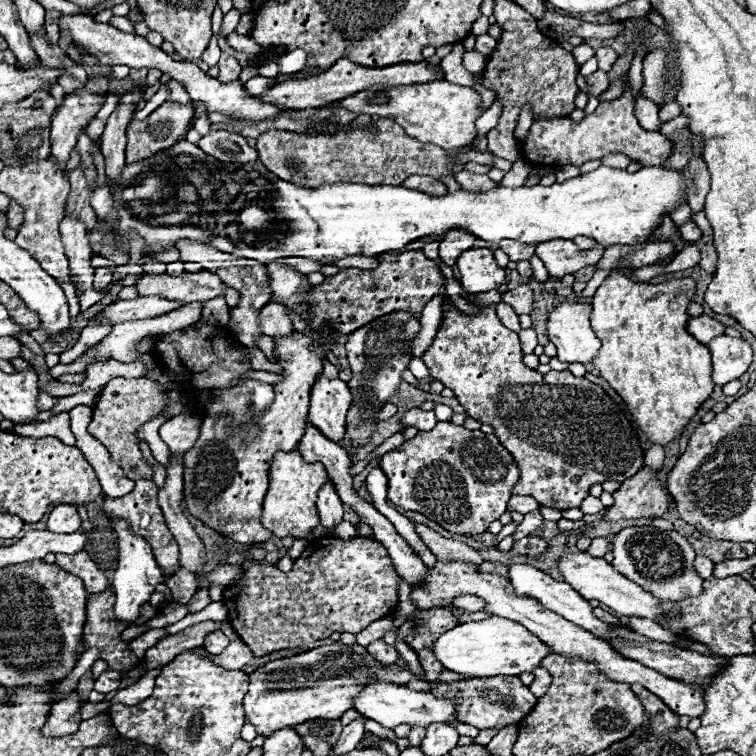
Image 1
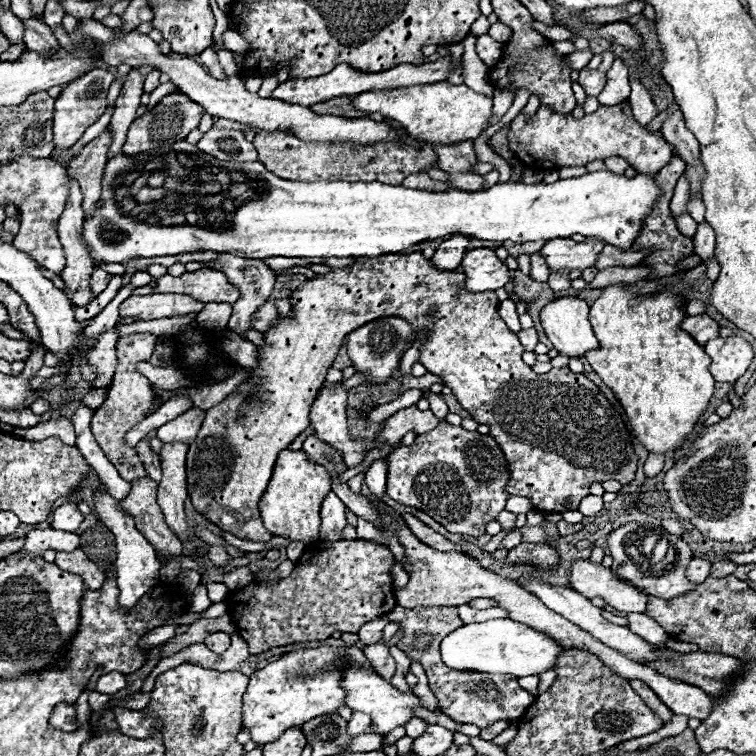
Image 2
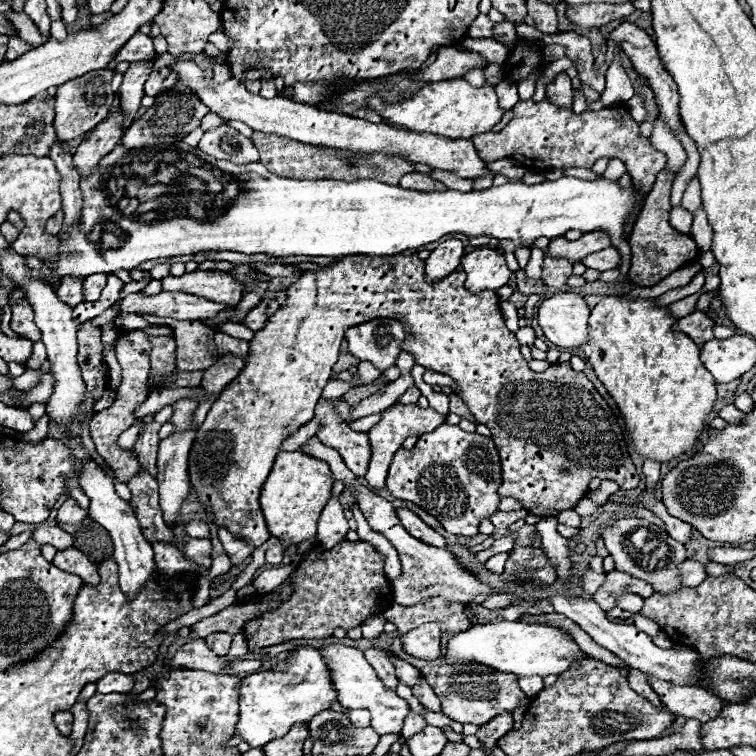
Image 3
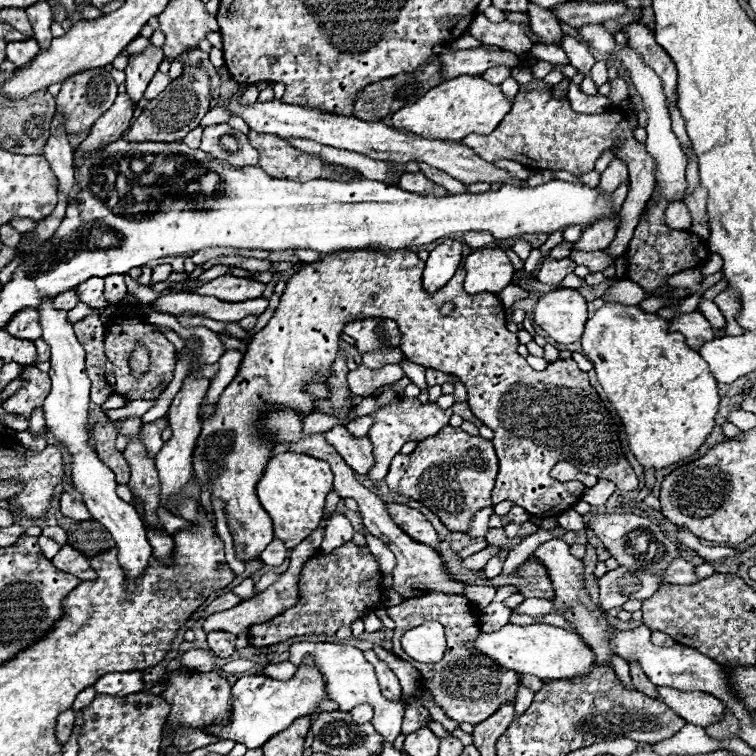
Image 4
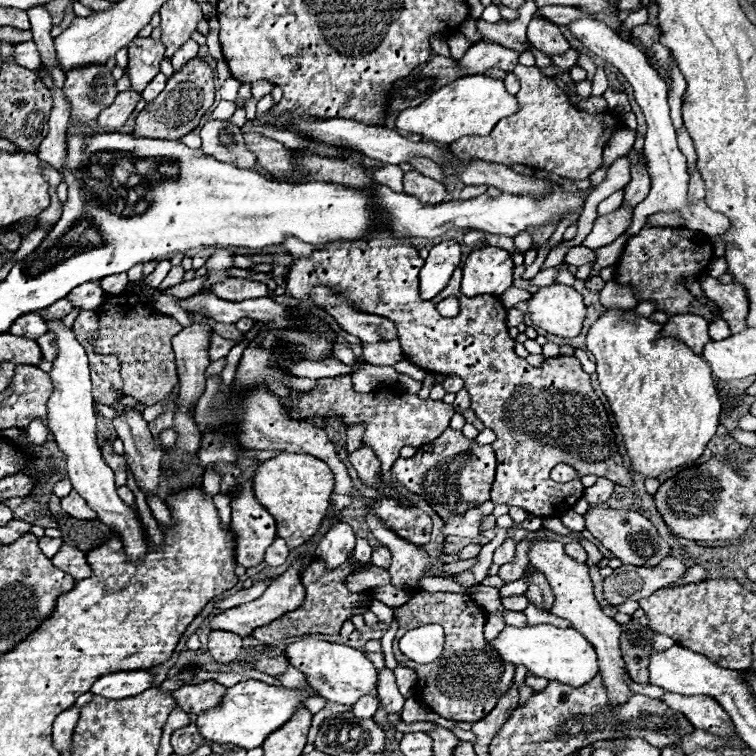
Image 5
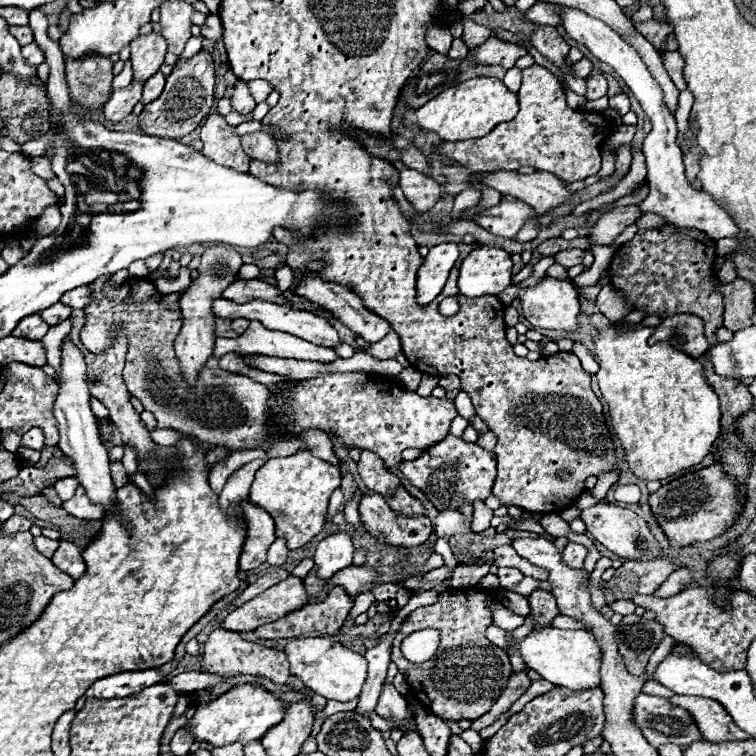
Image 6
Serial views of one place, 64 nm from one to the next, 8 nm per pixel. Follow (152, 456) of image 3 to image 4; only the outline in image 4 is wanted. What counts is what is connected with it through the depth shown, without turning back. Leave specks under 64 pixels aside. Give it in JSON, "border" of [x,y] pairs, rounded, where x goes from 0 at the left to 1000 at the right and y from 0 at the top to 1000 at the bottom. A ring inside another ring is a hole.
{"border":[[[220,550],[209,553],[209,556],[201,558],[201,561],[190,561],[190,566],[188,566],[188,585],[193,587],[198,603],[206,603],[206,601],[212,598],[212,593],[214,593],[214,579],[212,579],[212,574],[214,574],[214,569],[217,569],[220,563],[222,563],[222,553],[220,553]]]}

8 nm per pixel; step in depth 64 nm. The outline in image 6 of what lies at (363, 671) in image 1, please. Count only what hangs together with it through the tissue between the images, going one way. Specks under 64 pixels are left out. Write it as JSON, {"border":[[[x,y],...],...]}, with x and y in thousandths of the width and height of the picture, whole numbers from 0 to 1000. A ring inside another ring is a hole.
{"border":[[[320,905],[291,923],[280,926],[280,931],[272,931],[270,937],[259,937],[259,944],[249,958],[243,960],[246,966],[254,968],[259,981],[275,981],[280,987],[296,987],[307,981],[328,984],[333,979],[344,979],[354,963],[368,958],[376,947],[376,934],[378,929],[365,926],[357,915],[347,910],[336,910],[331,905]]]}

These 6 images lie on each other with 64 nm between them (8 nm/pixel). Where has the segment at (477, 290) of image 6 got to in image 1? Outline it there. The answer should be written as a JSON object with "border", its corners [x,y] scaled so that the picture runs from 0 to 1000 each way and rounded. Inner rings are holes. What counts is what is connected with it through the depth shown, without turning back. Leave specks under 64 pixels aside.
{"border":[[[646,328],[614,331],[603,352],[608,357],[608,376],[619,389],[656,384],[669,373],[669,357],[656,349]]]}

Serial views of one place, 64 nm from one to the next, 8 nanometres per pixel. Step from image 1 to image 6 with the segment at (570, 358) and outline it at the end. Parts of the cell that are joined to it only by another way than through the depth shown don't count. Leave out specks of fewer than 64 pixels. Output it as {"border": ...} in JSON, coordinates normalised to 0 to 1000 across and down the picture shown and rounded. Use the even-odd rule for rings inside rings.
{"border":[[[720,365],[712,376],[688,381],[690,415],[698,426],[728,437],[762,437],[767,397],[754,370]]]}

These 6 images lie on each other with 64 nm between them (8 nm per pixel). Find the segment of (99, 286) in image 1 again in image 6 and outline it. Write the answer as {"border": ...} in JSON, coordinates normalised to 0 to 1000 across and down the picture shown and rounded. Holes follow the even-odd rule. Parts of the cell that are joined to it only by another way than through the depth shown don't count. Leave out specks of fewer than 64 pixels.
{"border":[[[106,378],[106,381],[101,381],[101,384],[95,384],[95,386],[87,386],[82,394],[79,394],[79,399],[82,402],[90,402],[90,407],[95,407],[95,410],[101,410],[101,407],[114,407],[122,397],[119,397],[119,384],[116,384],[116,378]]]}

